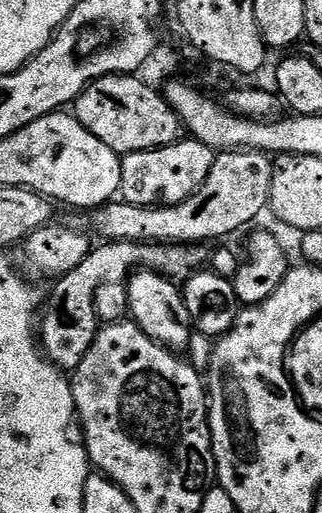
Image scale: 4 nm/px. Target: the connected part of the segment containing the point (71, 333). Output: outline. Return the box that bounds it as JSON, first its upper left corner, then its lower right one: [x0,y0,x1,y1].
[38,240,206,374]

